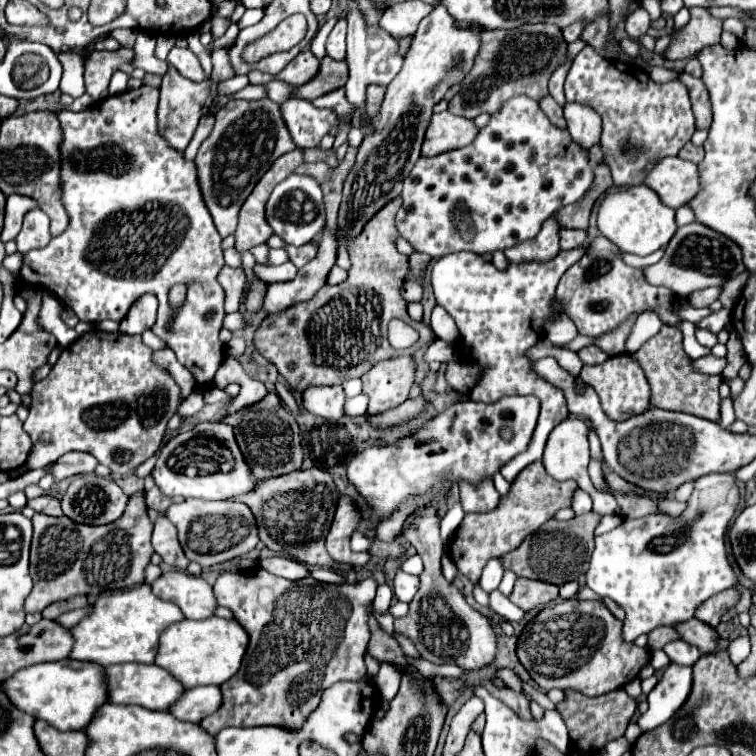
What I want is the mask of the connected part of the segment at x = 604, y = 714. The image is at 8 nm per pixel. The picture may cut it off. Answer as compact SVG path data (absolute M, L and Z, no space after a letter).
M624 689L610 691L600 697L584 697L582 693L576 693L576 691L566 691L566 695L568 697L566 697L566 701L562 701L558 705L558 711L570 731L572 747L576 747L578 751L586 751L590 755L600 751L608 741L622 737L636 711L636 701L632 697L628 697L628 693Z

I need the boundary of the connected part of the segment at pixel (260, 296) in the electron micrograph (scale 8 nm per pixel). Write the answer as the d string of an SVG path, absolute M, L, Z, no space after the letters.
M252 277L248 281L248 289L246 289L246 301L244 301L244 309L248 313L256 313L260 307L262 307L262 301L264 301L264 295L266 295L266 289L268 289L270 283L266 283L264 279L260 277Z

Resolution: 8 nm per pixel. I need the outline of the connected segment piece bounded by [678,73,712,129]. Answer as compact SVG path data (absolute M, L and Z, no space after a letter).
M682 73L678 77L688 93L690 93L690 101L692 101L692 111L696 115L696 127L698 129L708 129L710 123L712 123L712 109L710 109L710 95L706 91L706 85L702 79L696 79L688 73Z

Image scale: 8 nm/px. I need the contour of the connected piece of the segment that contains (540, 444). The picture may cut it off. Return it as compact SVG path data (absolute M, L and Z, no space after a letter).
M584 247L560 251L552 261L520 265L510 263L506 271L498 271L490 261L484 261L484 257L476 253L452 253L440 257L432 265L430 279L438 305L442 305L456 321L462 343L470 347L468 357L484 367L484 377L470 391L470 397L474 401L494 403L504 395L536 395L542 401L537 426L526 453L518 453L516 457L512 457L512 461L508 461L508 465L502 465L500 469L508 483L512 483L526 465L542 457L550 431L554 429L554 425L568 417L568 407L562 391L530 371L532 361L524 357L524 351L538 341L544 321L552 321L550 305L556 285L564 271L574 265L584 253Z

